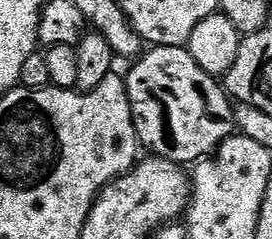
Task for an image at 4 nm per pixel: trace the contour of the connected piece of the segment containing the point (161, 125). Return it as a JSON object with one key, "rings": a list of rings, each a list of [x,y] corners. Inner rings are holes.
{"rings":[[[156,45],[132,65],[125,73],[127,98],[140,146],[148,154],[187,167],[212,156],[236,132],[235,109],[226,88],[201,71],[197,59],[184,46]]]}

